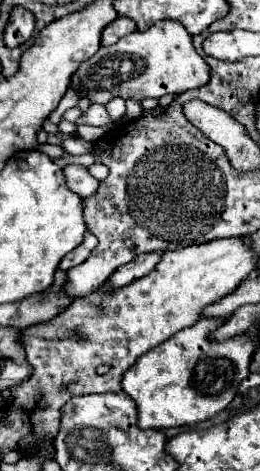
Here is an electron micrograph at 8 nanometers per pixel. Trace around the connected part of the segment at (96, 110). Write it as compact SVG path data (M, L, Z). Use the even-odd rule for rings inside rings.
M90 104L90 108L76 120L76 124L90 124L90 126L106 126L112 128L114 122L108 118L106 108L102 104Z

